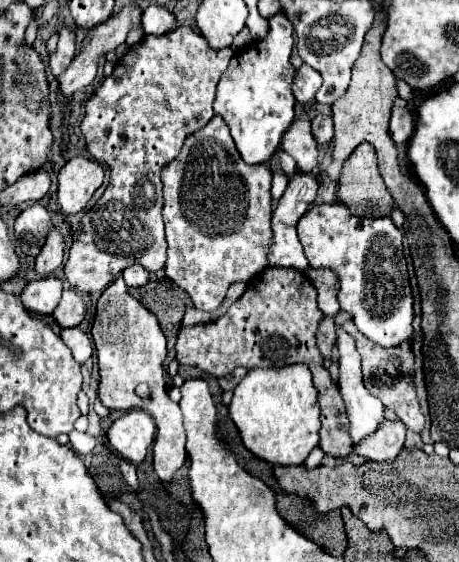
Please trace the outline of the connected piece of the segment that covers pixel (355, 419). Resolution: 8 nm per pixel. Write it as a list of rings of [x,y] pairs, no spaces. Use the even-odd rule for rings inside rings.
[[[342,327],[336,329],[336,343],[338,343],[338,351],[340,351],[340,391],[342,391],[342,399],[346,403],[346,411],[348,411],[348,421],[350,421],[350,439],[352,445],[358,445],[360,441],[364,441],[370,433],[378,431],[378,427],[382,427],[382,423],[386,421],[386,407],[384,403],[372,395],[364,383],[362,383],[362,371],[360,371],[360,355],[354,347],[354,339],[350,339],[350,335],[346,335],[346,331],[342,331]]]

